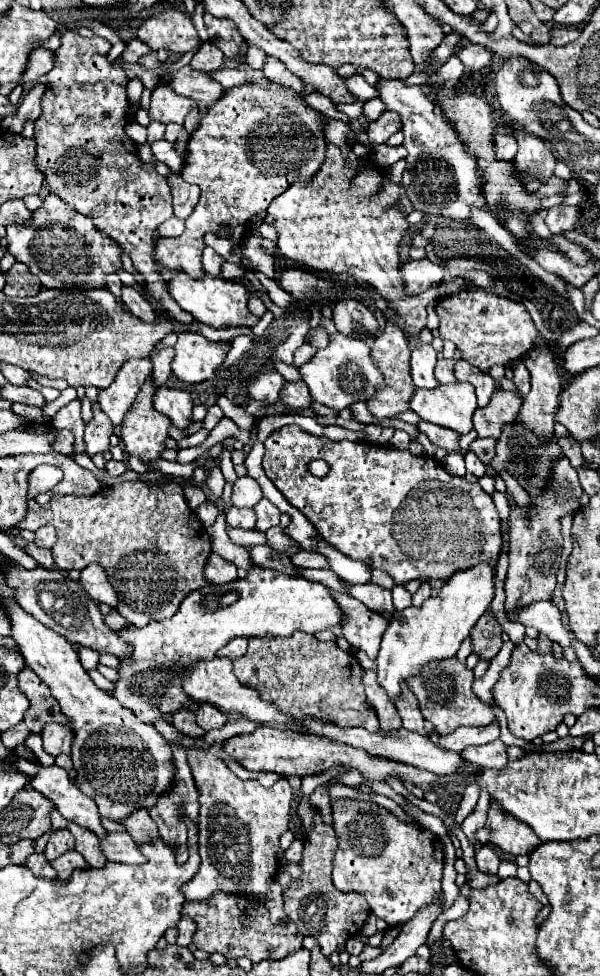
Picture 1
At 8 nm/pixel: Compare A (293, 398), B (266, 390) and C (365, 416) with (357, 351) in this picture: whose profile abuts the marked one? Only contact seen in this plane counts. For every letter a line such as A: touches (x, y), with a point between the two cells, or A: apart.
A: touches (307, 388)
B: apart
C: touches (355, 402)

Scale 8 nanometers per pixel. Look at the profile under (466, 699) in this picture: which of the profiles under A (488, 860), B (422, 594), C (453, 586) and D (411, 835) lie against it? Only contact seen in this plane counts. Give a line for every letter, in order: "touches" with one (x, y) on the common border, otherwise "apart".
A: apart
B: apart
C: touches (427, 665)
D: apart

